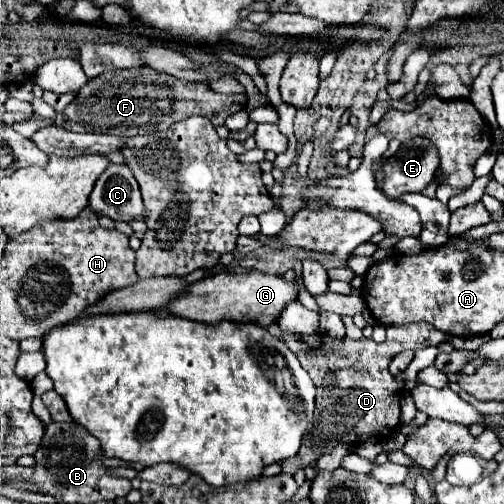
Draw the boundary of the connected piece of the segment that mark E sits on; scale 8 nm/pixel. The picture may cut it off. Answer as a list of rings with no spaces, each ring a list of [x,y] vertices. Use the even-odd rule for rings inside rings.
[[[416,137],[410,141],[404,141],[398,149],[396,155],[388,157],[386,163],[382,165],[382,193],[386,193],[386,197],[390,199],[400,199],[404,193],[420,193],[432,179],[436,173],[436,165],[440,165],[438,157],[436,157],[436,149],[432,149],[432,143],[424,137]]]

